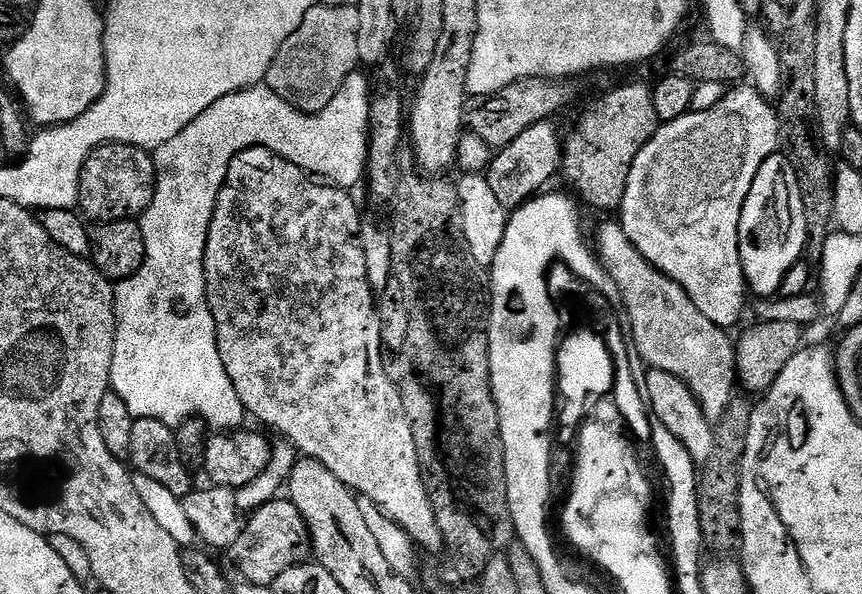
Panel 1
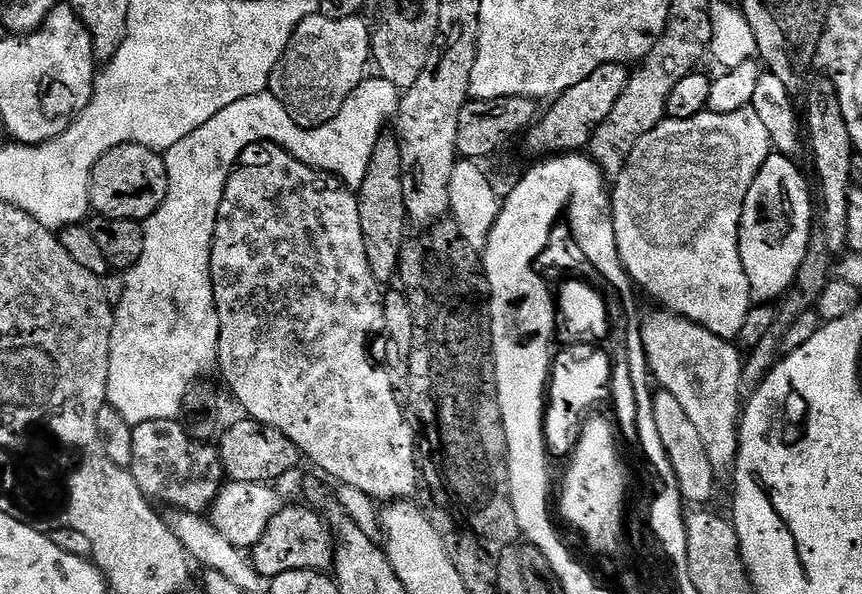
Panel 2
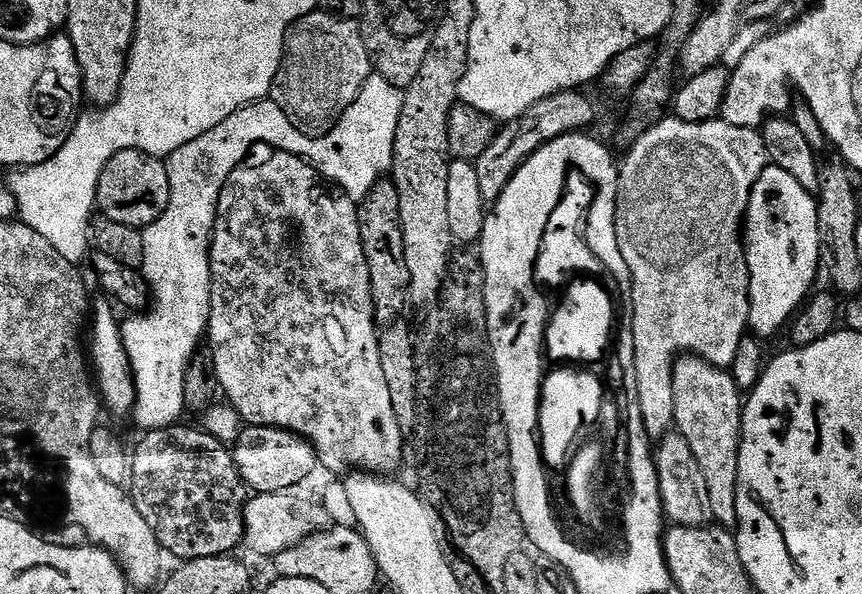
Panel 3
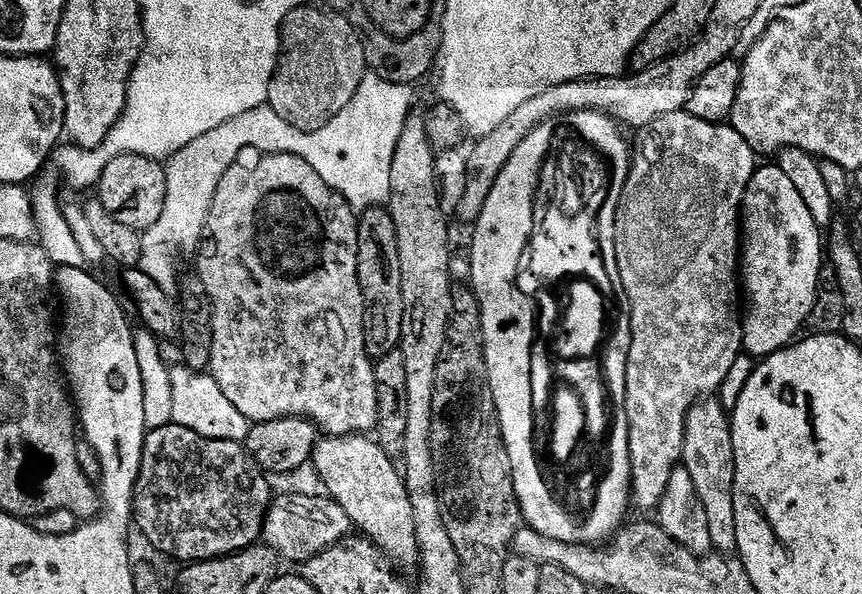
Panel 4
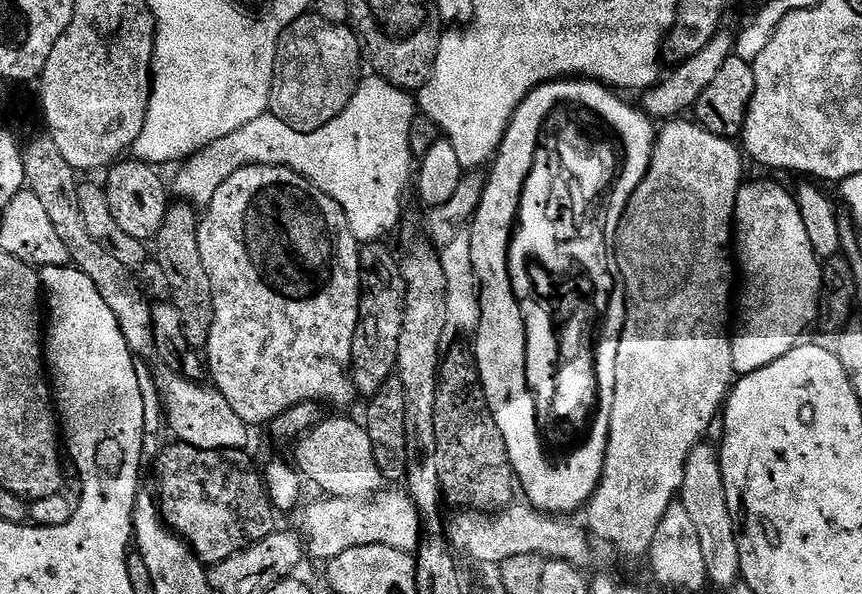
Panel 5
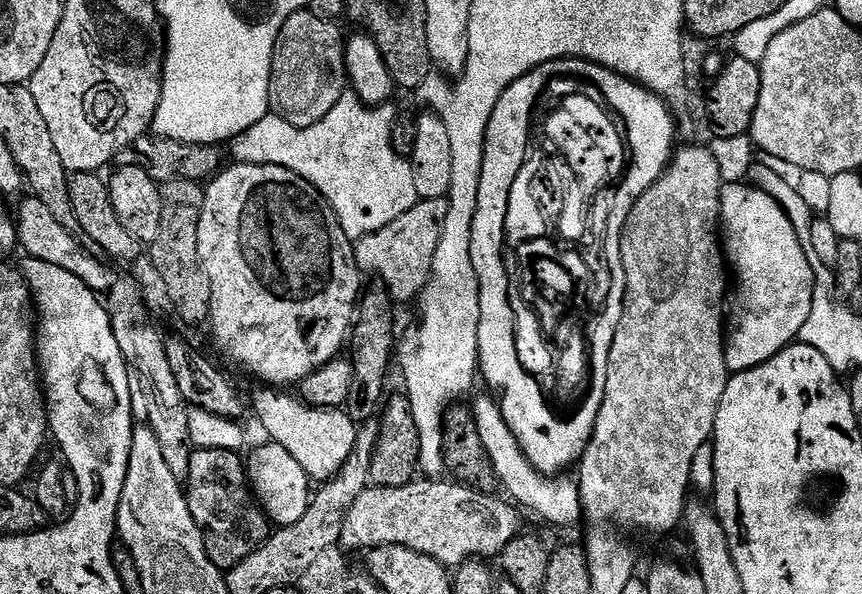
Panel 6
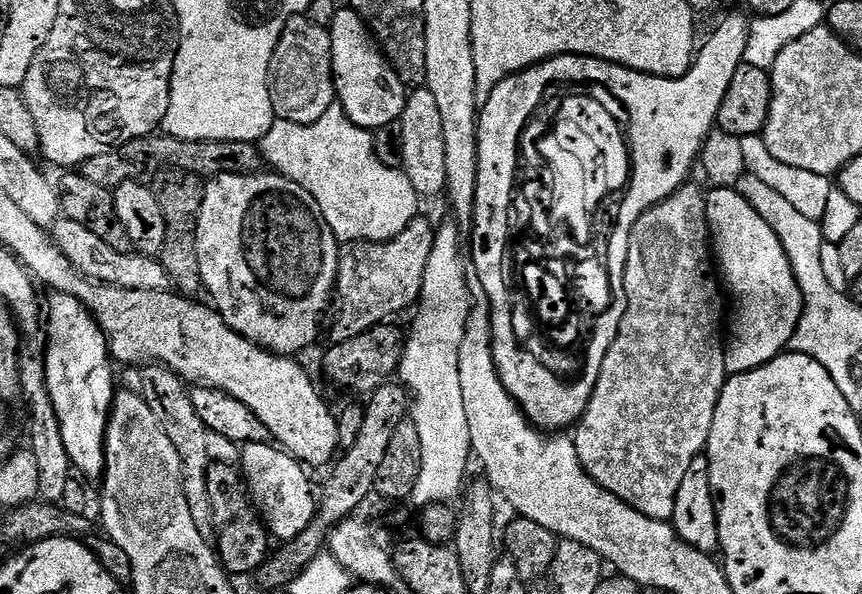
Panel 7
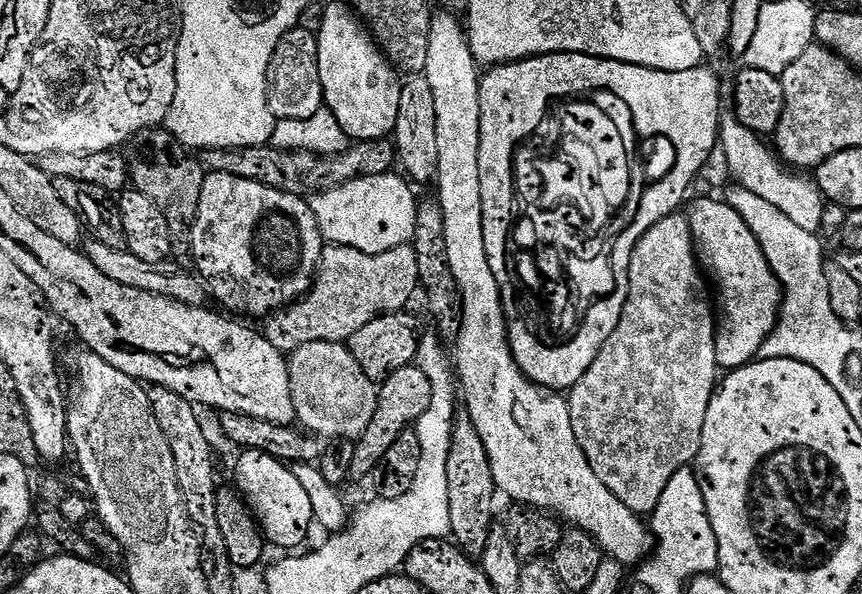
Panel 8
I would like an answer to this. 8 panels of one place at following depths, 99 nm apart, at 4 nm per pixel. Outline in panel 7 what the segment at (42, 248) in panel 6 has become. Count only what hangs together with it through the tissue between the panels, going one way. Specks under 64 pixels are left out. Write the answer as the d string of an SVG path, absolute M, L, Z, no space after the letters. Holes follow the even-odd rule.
M61 218L52 225L50 235L53 244L58 246L58 250L62 250L66 258L70 258L70 262L87 280L97 280L99 284L118 286L122 290L163 292L173 287L172 279L168 277L168 272L161 266L157 257L143 256L135 250L114 250L114 246L102 242L102 238L94 234L94 230L86 230L82 222Z

